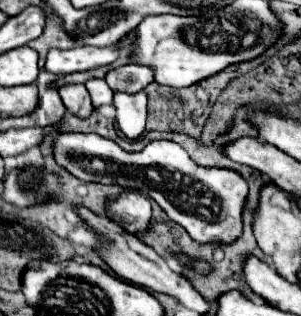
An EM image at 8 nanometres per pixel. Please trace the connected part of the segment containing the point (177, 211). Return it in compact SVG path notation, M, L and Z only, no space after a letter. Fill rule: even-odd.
M58 134L54 140L56 162L76 178L98 184L118 184L152 198L170 220L186 228L196 242L232 242L242 234L242 206L248 194L238 172L226 168L204 168L190 160L176 142L156 140L142 152L126 152L116 142L98 134Z

